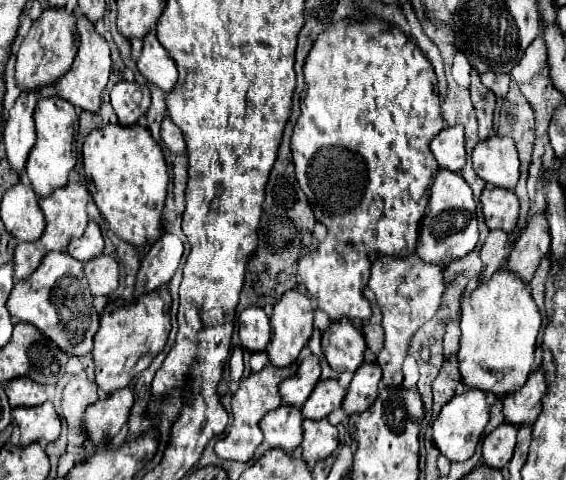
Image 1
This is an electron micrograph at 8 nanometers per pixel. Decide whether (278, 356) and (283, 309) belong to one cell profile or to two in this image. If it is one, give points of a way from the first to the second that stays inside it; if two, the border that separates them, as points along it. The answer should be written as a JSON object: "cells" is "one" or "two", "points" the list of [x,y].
{"cells":"one","points":[[280,326]]}

